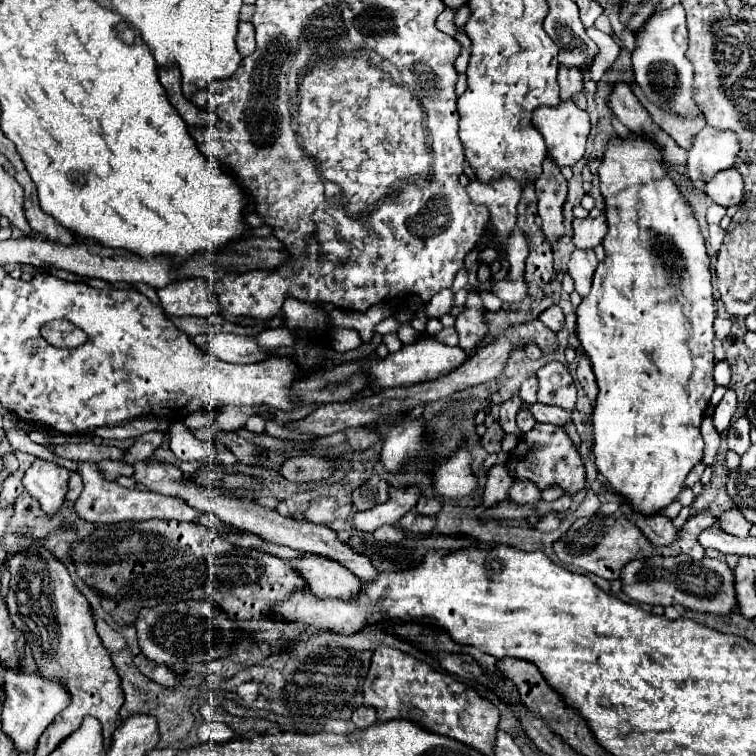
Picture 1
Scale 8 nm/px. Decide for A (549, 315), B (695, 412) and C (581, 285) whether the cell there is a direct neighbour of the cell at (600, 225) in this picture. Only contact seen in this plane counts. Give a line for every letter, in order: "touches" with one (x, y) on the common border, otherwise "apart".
A: apart
B: touches (607, 228)
C: touches (584, 249)

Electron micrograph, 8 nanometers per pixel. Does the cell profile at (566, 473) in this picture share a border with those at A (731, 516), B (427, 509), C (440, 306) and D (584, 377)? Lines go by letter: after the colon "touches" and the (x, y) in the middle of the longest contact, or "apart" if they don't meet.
A: apart
B: apart
C: apart
D: apart

